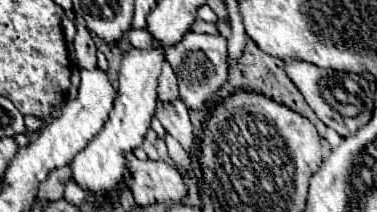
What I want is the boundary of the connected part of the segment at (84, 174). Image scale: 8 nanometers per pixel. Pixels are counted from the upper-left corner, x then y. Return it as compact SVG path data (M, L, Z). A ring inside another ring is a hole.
M157 45L149 51L131 49L123 55L119 71L119 95L115 99L109 121L103 125L99 135L95 135L95 139L91 139L91 143L83 151L79 151L79 155L75 155L75 159L71 161L75 181L91 189L95 195L103 195L103 191L109 191L119 183L119 177L125 171L123 153L141 147L151 125L151 117L155 115L155 89L163 63L163 51Z

